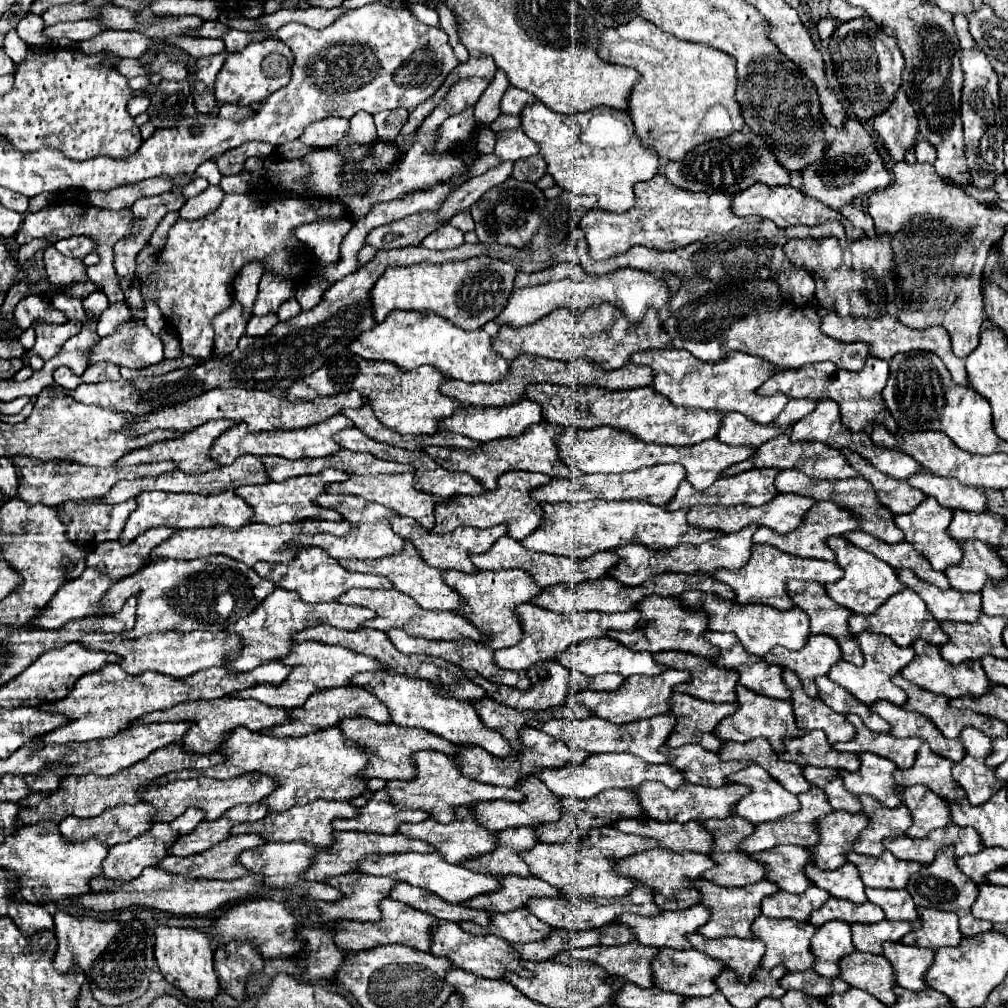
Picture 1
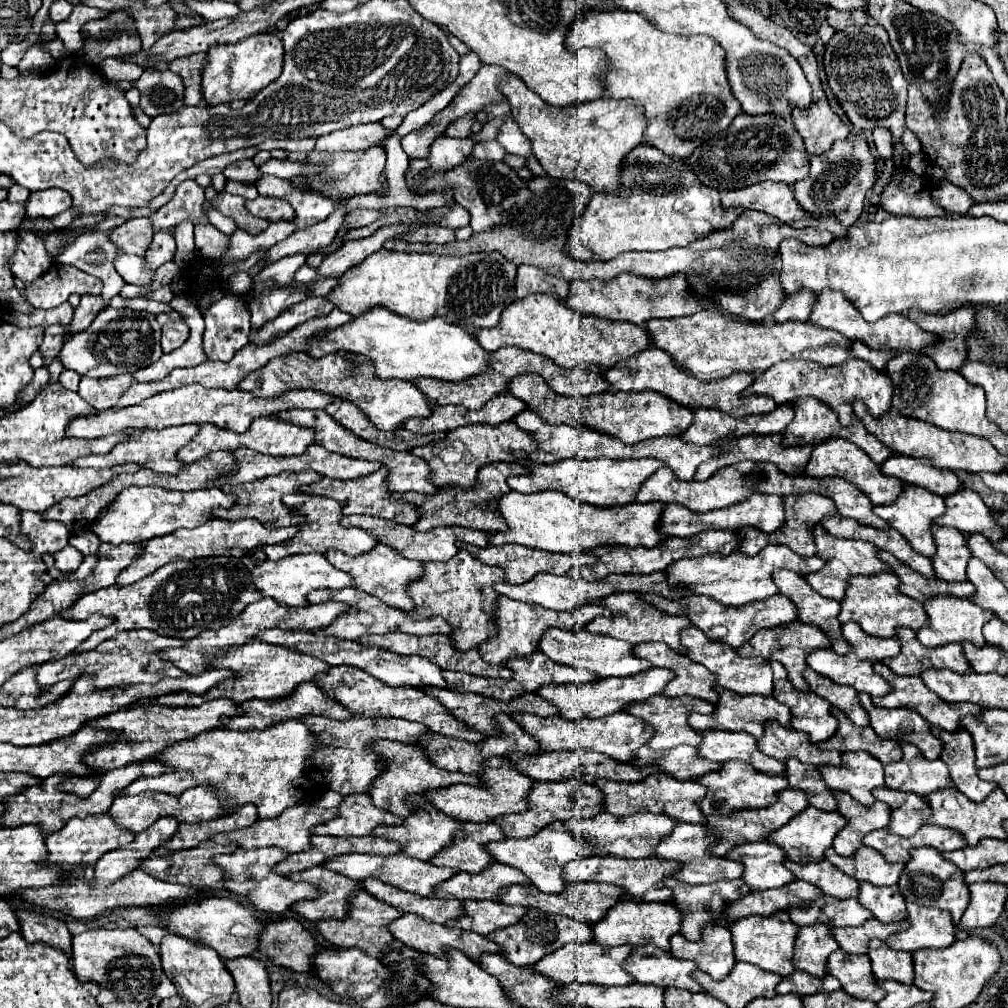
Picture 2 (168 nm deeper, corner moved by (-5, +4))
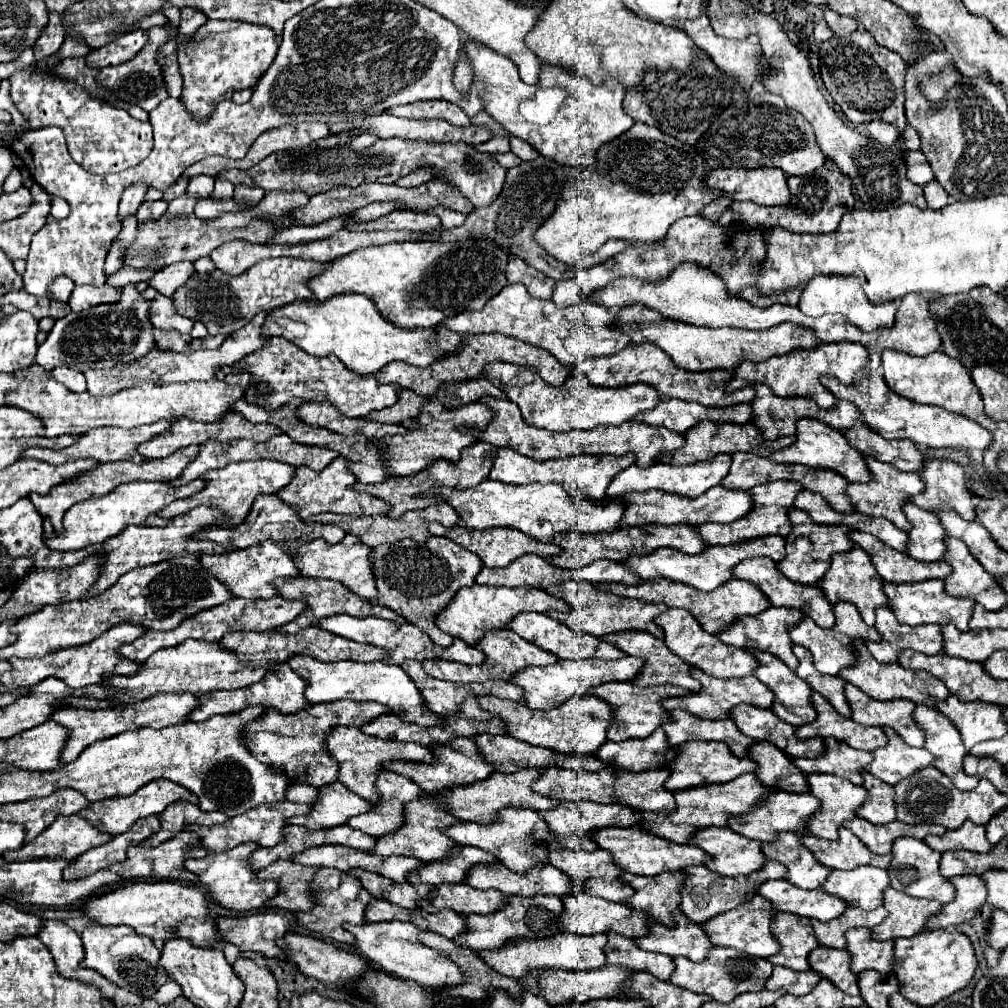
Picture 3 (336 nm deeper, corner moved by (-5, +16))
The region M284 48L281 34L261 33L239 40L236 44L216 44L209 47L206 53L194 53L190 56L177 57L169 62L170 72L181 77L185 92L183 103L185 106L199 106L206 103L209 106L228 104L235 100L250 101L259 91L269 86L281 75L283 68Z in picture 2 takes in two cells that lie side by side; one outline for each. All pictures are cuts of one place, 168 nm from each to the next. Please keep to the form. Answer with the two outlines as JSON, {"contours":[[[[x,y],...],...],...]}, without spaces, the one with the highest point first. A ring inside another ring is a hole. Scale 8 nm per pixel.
{"contours":[[[[261,33],[239,40],[236,44],[216,44],[206,52],[206,64],[201,72],[201,88],[204,103],[209,106],[228,104],[235,100],[250,101],[259,91],[269,86],[281,75],[283,68],[284,48],[281,34]]],[[[194,53],[190,56],[177,57],[169,62],[170,72],[181,77],[185,92],[183,103],[185,106],[199,106],[204,103],[201,88],[201,72],[206,64],[206,53]]]]}

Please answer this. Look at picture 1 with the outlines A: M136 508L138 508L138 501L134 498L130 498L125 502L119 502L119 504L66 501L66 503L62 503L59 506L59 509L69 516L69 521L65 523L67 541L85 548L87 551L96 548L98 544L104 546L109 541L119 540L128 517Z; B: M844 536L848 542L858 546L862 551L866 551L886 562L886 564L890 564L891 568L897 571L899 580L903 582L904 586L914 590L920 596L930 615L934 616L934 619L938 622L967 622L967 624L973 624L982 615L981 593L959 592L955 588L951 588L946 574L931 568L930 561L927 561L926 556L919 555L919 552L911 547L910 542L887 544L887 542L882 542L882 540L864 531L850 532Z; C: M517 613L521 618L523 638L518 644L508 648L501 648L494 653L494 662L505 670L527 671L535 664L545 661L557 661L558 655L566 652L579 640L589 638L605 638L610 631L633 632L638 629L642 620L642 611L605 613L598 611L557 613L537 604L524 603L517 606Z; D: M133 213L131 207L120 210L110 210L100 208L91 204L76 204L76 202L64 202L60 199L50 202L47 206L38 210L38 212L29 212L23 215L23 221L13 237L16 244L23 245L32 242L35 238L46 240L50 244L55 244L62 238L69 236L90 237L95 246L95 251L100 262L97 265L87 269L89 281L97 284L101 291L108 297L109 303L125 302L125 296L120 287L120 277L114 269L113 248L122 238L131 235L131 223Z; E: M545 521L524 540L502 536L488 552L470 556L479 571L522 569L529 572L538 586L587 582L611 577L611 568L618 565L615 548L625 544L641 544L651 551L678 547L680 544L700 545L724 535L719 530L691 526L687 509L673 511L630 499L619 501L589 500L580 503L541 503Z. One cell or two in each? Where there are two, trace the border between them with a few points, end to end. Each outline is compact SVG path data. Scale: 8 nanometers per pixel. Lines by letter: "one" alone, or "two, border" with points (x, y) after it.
A: one
B: two, border (897, 571), (909, 568), (928, 583), (942, 589), (950, 588)
C: one
D: one
E: two, border (521, 541), (525, 547), (538, 552), (573, 558), (585, 558), (603, 550), (612, 551)

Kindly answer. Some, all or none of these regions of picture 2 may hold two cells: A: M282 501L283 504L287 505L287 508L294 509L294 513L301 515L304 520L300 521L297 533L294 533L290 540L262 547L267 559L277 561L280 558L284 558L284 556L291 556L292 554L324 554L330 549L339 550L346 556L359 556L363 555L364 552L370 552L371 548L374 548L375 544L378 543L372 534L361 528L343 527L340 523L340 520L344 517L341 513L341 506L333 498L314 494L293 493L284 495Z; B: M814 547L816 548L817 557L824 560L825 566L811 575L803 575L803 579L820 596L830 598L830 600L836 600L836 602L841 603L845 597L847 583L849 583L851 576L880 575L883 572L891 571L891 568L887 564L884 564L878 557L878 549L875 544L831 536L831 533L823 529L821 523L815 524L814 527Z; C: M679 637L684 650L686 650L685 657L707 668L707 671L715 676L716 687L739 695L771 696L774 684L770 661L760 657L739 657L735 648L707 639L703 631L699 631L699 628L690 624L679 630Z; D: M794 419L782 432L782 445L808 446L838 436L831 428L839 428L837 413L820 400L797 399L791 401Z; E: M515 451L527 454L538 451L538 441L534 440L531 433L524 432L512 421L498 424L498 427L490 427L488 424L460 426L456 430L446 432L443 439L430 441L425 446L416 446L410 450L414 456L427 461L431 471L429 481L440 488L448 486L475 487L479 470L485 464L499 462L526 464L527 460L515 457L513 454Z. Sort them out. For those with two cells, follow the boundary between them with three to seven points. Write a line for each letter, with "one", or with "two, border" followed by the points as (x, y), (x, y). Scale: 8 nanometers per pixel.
A: one
B: one
C: one
D: one
E: one

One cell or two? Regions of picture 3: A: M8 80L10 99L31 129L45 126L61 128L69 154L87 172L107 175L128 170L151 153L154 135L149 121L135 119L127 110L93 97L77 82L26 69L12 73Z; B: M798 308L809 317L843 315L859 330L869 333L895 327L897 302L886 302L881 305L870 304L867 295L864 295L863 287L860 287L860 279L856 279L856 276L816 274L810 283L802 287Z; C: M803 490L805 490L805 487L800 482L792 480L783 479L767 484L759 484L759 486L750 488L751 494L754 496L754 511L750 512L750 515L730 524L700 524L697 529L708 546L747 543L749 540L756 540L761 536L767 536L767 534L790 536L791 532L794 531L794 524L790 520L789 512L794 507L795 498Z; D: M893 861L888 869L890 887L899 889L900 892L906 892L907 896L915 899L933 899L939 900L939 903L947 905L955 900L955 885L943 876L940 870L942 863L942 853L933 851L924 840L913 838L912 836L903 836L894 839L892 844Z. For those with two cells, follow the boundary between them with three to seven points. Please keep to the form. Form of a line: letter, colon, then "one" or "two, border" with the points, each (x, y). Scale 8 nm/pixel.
A: one
B: one
C: one
D: one

